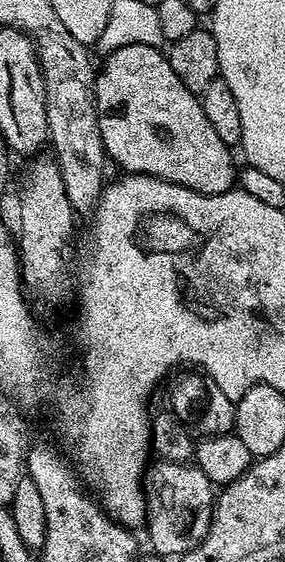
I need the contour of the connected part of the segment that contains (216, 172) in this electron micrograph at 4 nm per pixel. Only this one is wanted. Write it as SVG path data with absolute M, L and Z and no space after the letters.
M130 45L106 54L105 60L95 78L95 103L99 106L99 126L108 158L114 164L116 161L124 174L144 173L198 193L224 193L232 189L237 181L232 146L221 143L217 131L205 119L202 100L177 79L166 52L155 45Z

